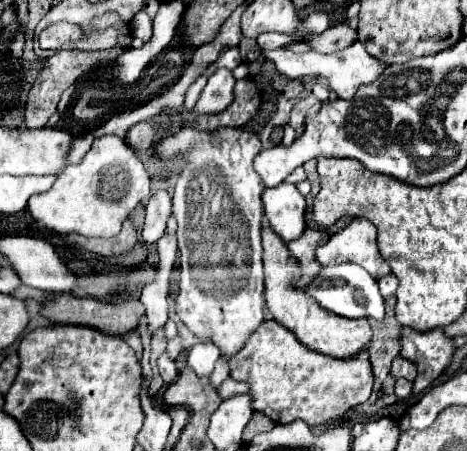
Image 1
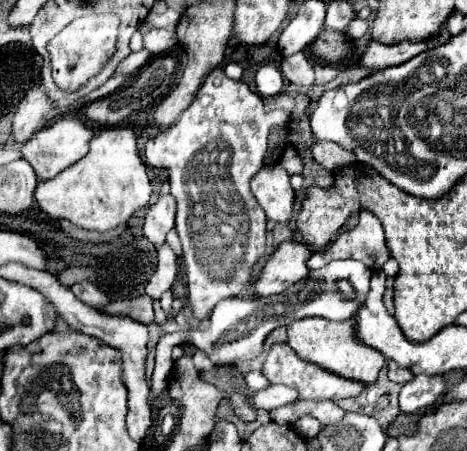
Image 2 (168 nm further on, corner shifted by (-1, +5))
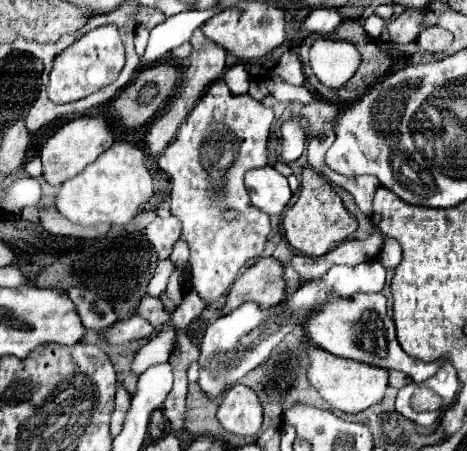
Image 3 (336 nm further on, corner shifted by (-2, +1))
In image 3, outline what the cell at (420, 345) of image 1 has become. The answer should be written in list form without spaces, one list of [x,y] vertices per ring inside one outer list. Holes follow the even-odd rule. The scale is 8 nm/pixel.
[[[382,292],[356,294],[354,298],[332,298],[328,304],[324,304],[322,312],[316,312],[304,324],[304,330],[310,336],[310,340],[314,340],[314,344],[318,344],[320,348],[326,348],[336,356],[352,358],[386,370],[390,368],[400,370],[408,374],[416,384],[422,384],[424,380],[428,380],[432,374],[438,372],[440,366],[448,362],[446,358],[438,358],[434,362],[420,362],[402,350],[402,346],[396,340],[394,322],[386,312],[386,296]]]

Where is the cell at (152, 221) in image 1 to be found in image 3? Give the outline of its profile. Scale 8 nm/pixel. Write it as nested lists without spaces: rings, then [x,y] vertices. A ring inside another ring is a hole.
[[[168,216],[168,218],[156,218],[152,224],[146,226],[146,236],[152,242],[152,246],[158,252],[158,258],[164,260],[170,256],[174,242],[180,238],[180,220],[176,216]]]

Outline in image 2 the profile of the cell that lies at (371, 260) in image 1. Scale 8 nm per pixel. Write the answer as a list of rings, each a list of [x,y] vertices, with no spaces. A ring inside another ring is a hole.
[[[361,210],[357,228],[339,234],[331,242],[331,246],[327,246],[325,252],[315,250],[307,260],[307,266],[309,270],[317,270],[329,264],[331,260],[341,260],[341,258],[359,260],[371,270],[379,270],[385,264],[385,260],[389,258],[389,250],[385,244],[383,226],[373,212]]]

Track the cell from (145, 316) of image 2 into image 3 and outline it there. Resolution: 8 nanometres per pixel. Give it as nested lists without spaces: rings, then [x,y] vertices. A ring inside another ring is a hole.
[[[144,296],[136,308],[136,314],[146,318],[154,328],[162,326],[164,322],[170,320],[170,314],[164,310],[160,298],[152,298],[152,296]]]

